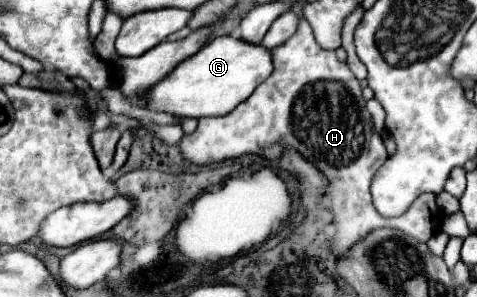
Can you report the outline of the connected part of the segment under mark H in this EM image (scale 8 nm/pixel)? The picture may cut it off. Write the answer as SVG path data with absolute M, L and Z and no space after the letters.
M304 18L300 20L300 30L284 42L284 46L272 48L272 56L274 72L248 100L224 116L200 118L198 128L180 140L184 158L194 164L220 162L242 154L278 158L282 148L290 146L332 182L328 198L336 226L336 242L332 244L334 256L344 254L344 250L350 250L360 238L364 238L364 234L368 234L368 230L380 226L404 230L420 242L426 242L438 226L440 208L434 194L422 194L408 212L398 218L380 216L372 204L370 182L386 162L388 152L372 126L372 116L366 110L360 82L350 68L336 58L334 50L318 46L312 28Z

